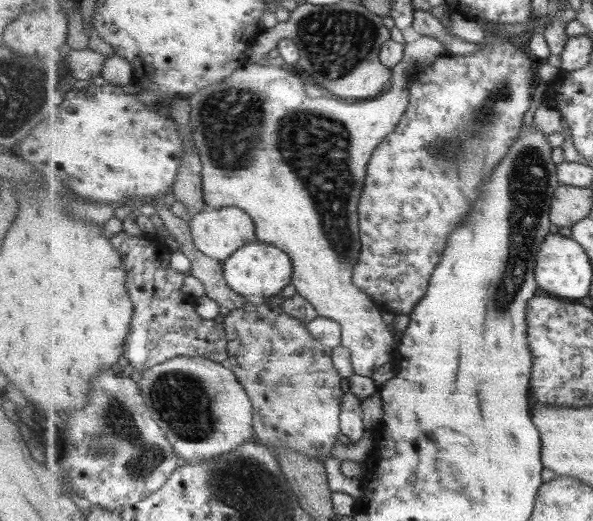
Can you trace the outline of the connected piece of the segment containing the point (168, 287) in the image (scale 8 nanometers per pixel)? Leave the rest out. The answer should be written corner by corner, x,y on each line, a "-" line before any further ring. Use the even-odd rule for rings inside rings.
121,231
110,236
109,239
118,253
122,255
123,267
127,271
127,290
129,290
134,303
134,317
124,354
132,368
139,370
139,372
145,372
149,368
171,360
171,358
195,356
195,354
207,354
207,358
215,358
215,362
223,362
225,365
225,362
230,359
230,354
228,353
229,342
227,334
225,334
224,323
219,324
215,320
203,318
196,311
197,299
183,293
181,288
183,288
185,274
177,272
169,264
173,250
163,243
155,244
153,242
153,244
149,244
149,240
144,238
143,234
129,235

